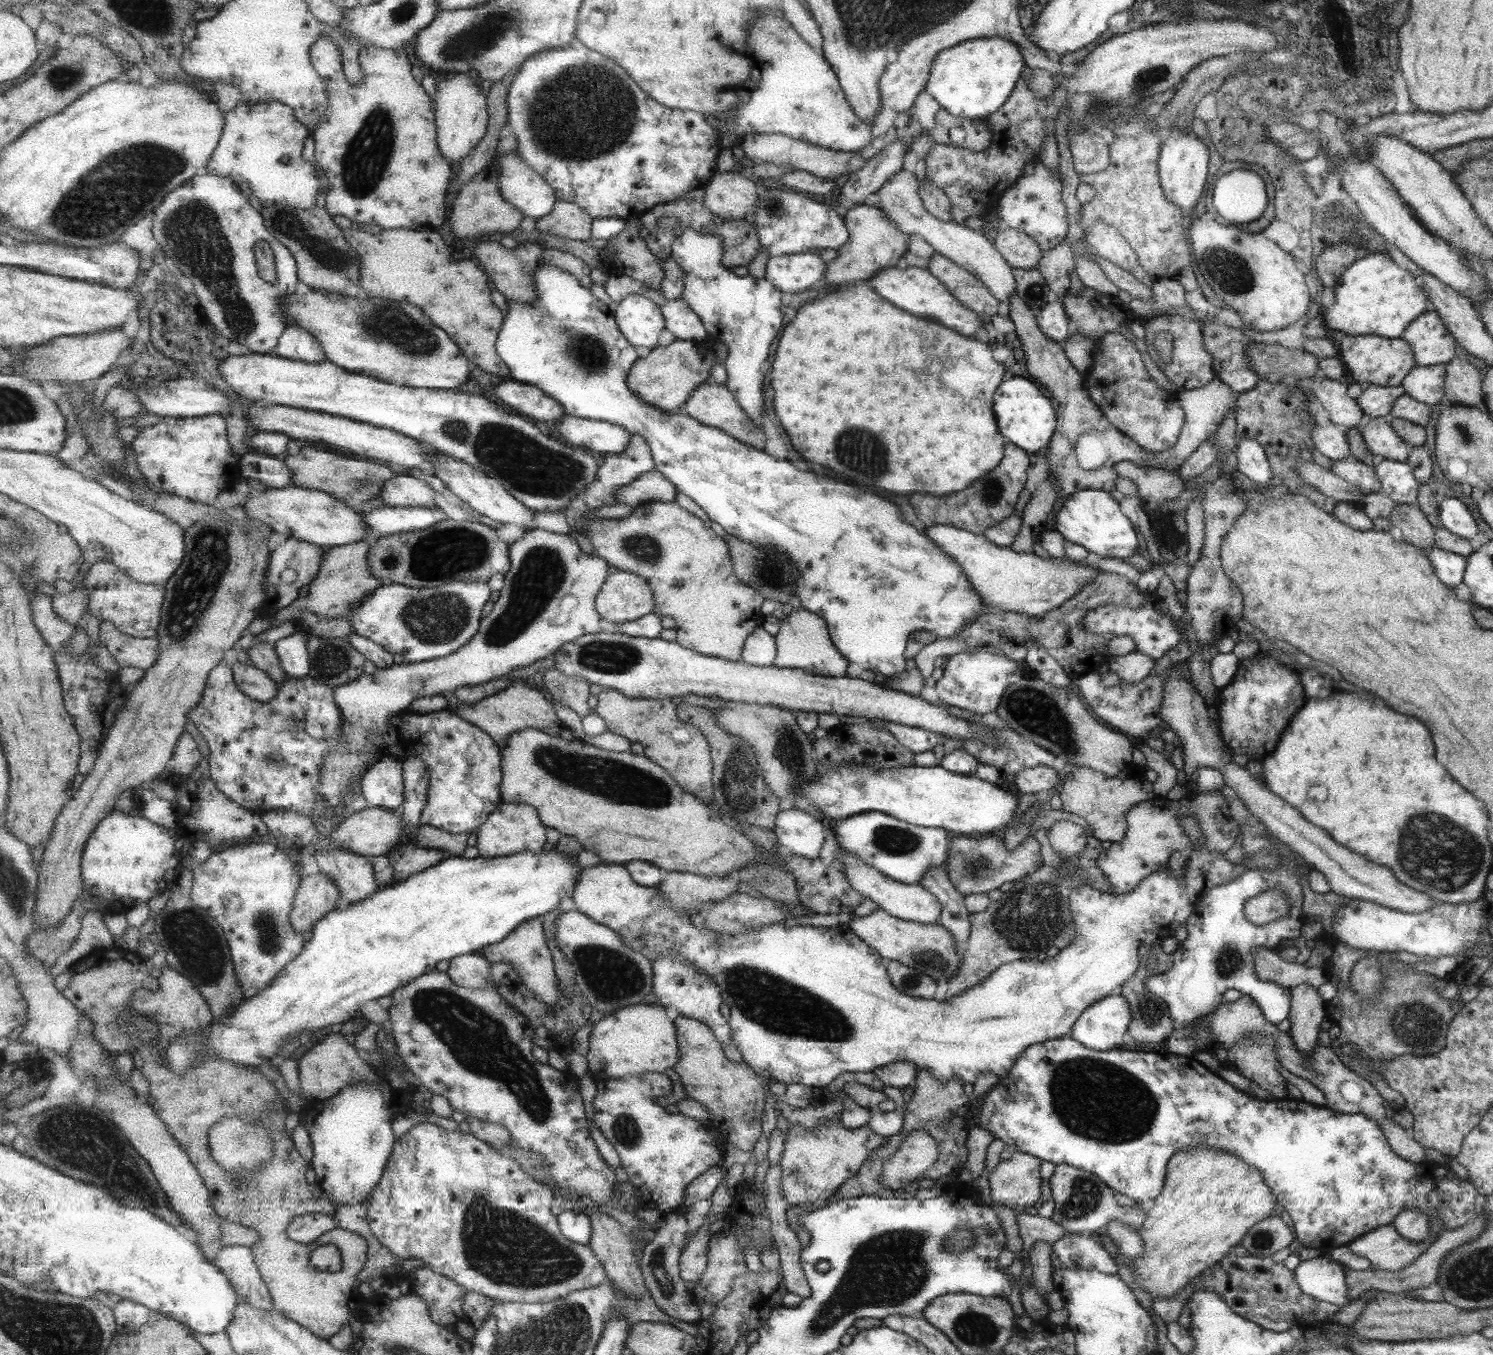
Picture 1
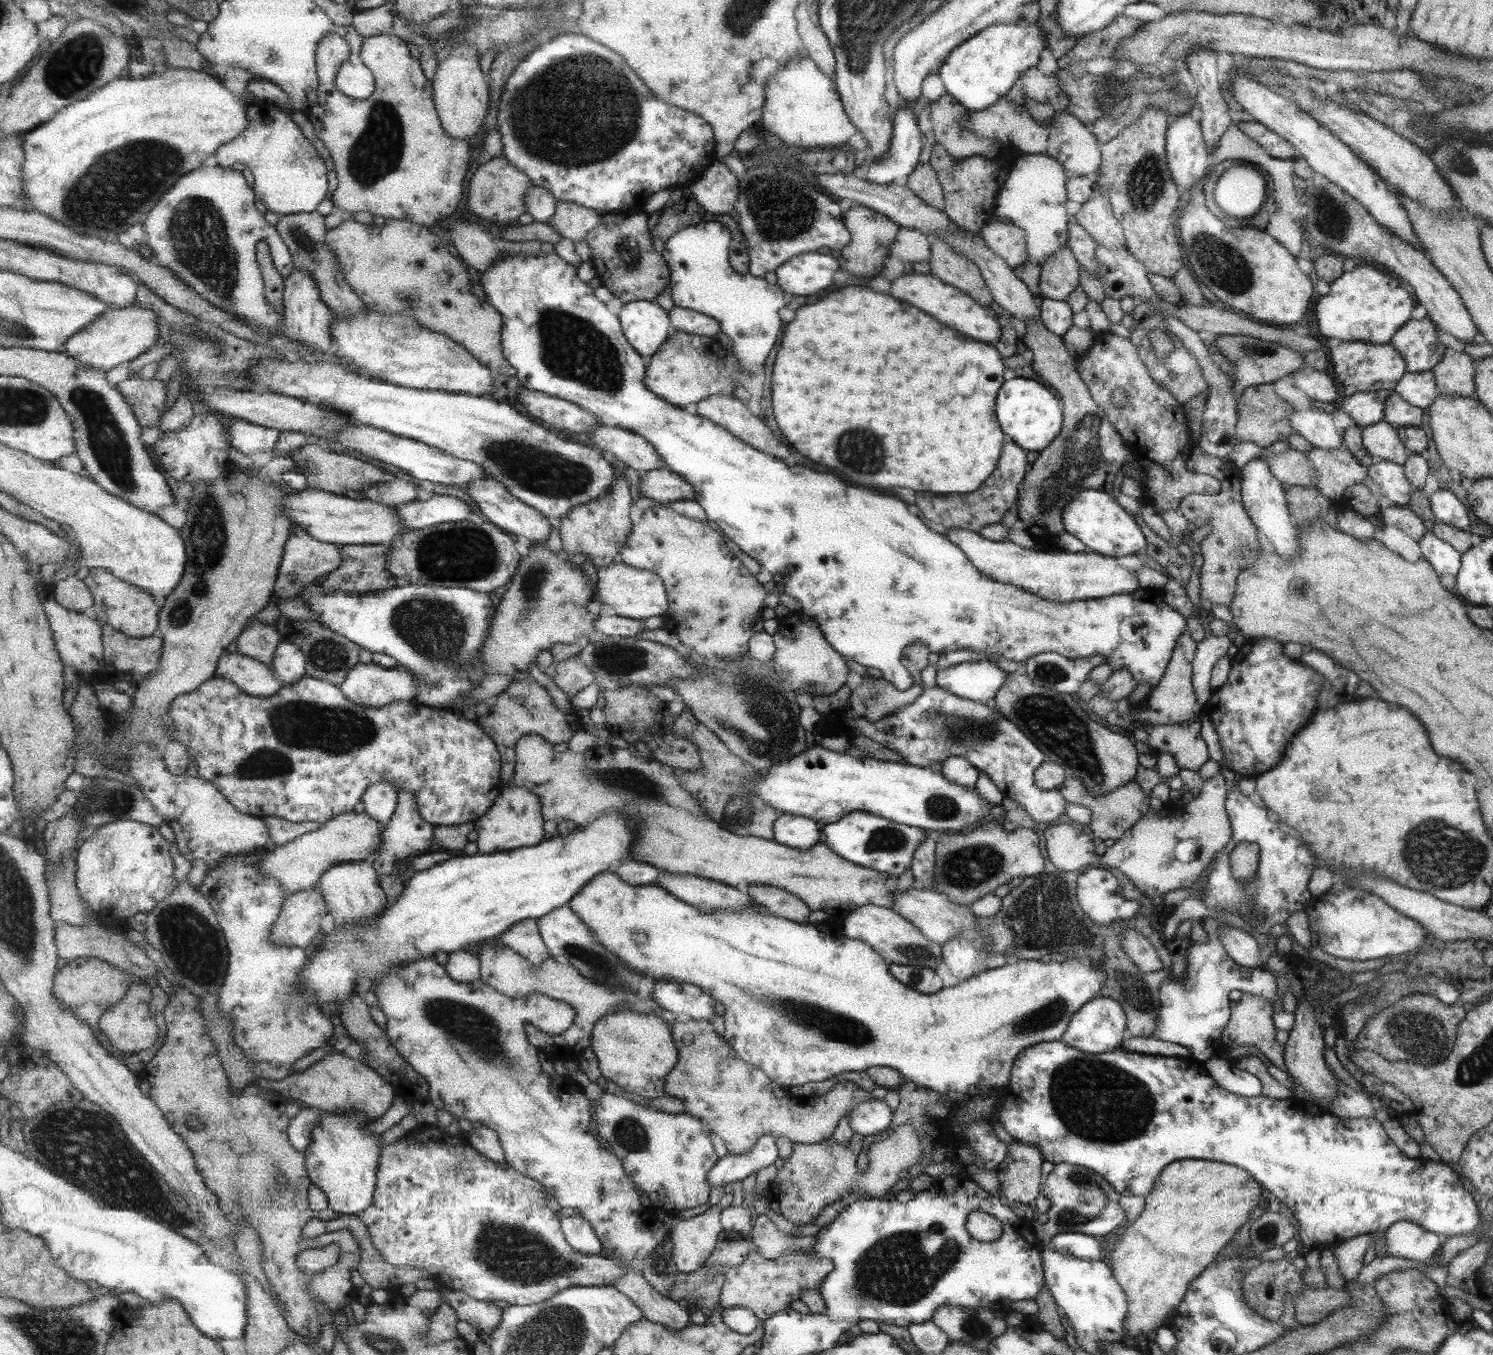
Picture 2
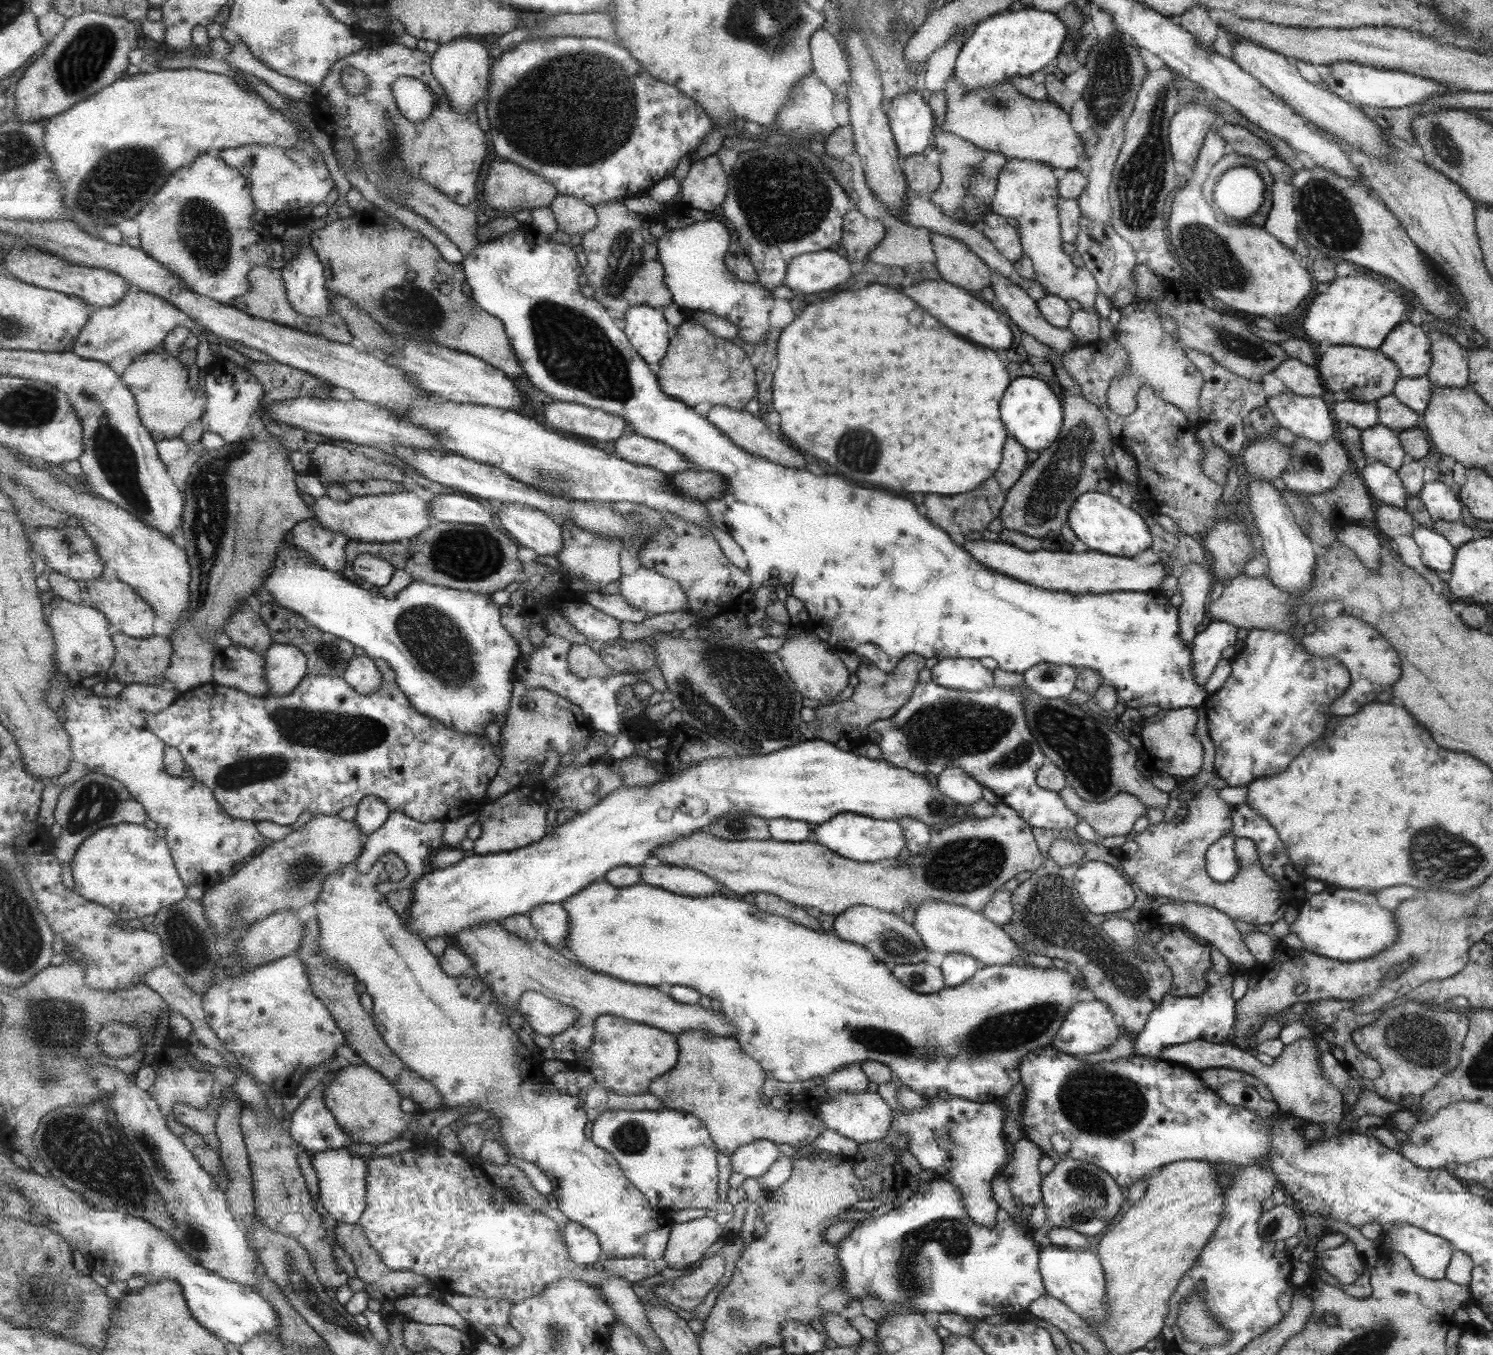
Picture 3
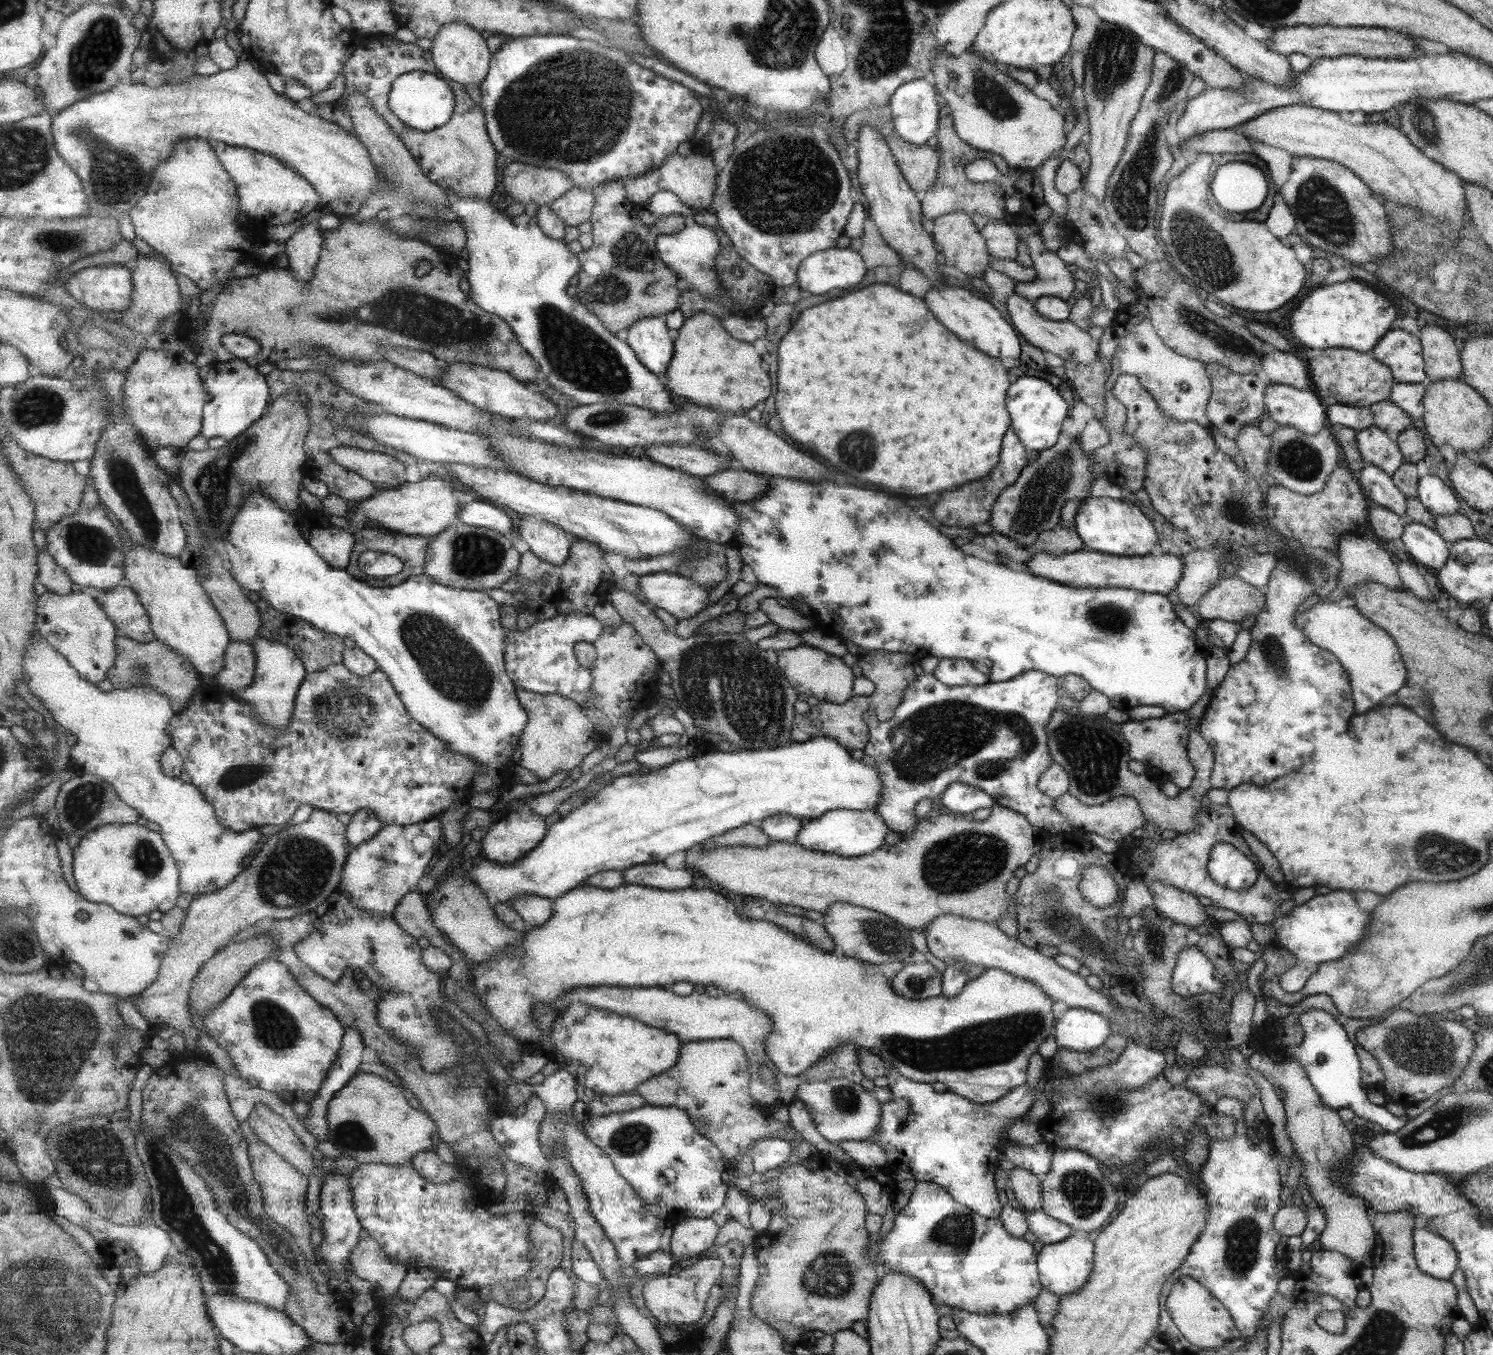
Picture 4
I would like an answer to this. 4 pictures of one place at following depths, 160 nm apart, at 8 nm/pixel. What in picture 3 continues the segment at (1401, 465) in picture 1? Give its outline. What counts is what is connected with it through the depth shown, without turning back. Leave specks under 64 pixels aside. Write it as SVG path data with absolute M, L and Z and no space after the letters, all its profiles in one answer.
M1382 462L1365 465L1358 475L1368 490L1374 503L1394 506L1403 509L1405 506L1405 487L1396 470Z

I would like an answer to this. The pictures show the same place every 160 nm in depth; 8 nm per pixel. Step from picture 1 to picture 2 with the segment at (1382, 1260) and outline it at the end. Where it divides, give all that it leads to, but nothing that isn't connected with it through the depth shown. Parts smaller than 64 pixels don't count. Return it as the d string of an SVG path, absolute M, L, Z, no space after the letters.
M1381 1232L1373 1235L1359 1235L1332 1248L1335 1262L1337 1262L1337 1270L1339 1270L1339 1274L1341 1274L1341 1278L1345 1283L1353 1280L1361 1272L1363 1256L1369 1244L1374 1244L1377 1259L1386 1256L1385 1250L1383 1250L1384 1246L1386 1246L1385 1241L1383 1232Z

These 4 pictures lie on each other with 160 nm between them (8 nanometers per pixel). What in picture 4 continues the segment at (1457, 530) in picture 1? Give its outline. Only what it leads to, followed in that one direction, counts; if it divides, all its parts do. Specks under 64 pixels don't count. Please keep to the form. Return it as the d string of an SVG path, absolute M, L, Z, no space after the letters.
M1424 475L1418 478L1416 499L1434 516L1451 516L1457 512L1457 498L1447 484L1438 477Z

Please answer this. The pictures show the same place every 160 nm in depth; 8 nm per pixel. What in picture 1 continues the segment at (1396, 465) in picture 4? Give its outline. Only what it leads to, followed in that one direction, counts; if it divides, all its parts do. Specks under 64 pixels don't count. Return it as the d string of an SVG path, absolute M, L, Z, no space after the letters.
M1373 417L1361 427L1360 434L1373 454L1379 454L1385 460L1405 463L1409 460L1411 447L1403 442L1393 429L1385 420L1381 420L1381 417Z

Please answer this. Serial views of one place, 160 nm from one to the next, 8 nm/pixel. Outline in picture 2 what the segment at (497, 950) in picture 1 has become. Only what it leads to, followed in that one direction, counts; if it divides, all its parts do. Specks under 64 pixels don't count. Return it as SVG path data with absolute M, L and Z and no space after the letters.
M537 919L519 922L497 938L502 947L512 948L526 958L532 966L543 966L550 957L550 950L543 940Z

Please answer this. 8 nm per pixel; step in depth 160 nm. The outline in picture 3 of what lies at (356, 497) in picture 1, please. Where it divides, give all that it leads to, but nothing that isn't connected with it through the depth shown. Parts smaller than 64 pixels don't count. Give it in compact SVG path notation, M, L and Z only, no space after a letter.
M319 444L310 452L309 471L329 485L348 480L387 479L396 483L405 480L405 473L395 465L376 462L361 453L352 454L336 444Z

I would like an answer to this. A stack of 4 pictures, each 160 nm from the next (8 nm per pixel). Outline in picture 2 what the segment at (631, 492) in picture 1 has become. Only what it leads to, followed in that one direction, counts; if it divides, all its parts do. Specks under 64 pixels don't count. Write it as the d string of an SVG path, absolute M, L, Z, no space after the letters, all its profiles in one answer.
M667 466L640 473L639 477L638 490L645 498L665 504L694 499L693 485Z

